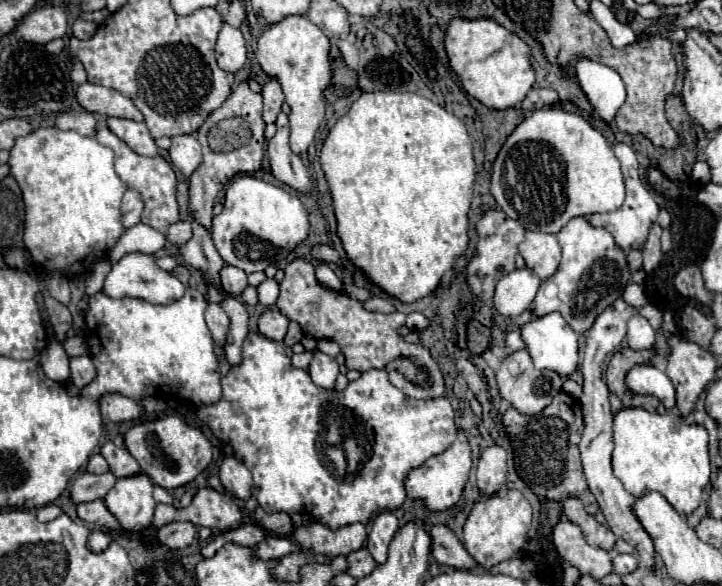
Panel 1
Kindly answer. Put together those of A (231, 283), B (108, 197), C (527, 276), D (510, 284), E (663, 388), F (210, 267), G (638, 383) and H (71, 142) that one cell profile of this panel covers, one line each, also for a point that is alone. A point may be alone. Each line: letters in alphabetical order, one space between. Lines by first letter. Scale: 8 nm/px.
A
B H
C D
E G
F

